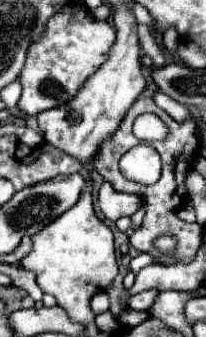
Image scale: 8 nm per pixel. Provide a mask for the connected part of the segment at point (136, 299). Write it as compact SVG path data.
M144 291L144 293L138 293L138 295L130 297L128 307L130 307L130 309L136 309L136 311L146 311L146 309L152 305L152 301L156 299L156 295L158 295L158 291Z

